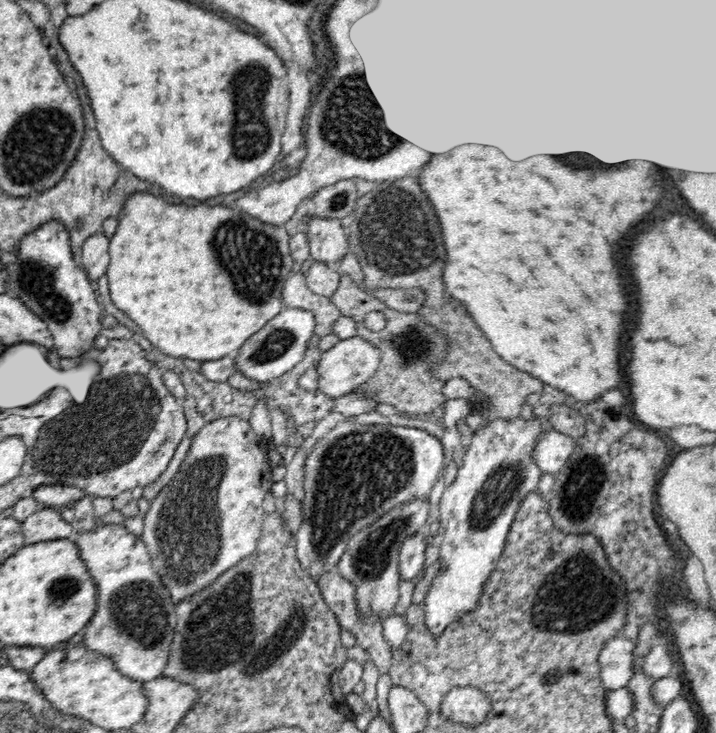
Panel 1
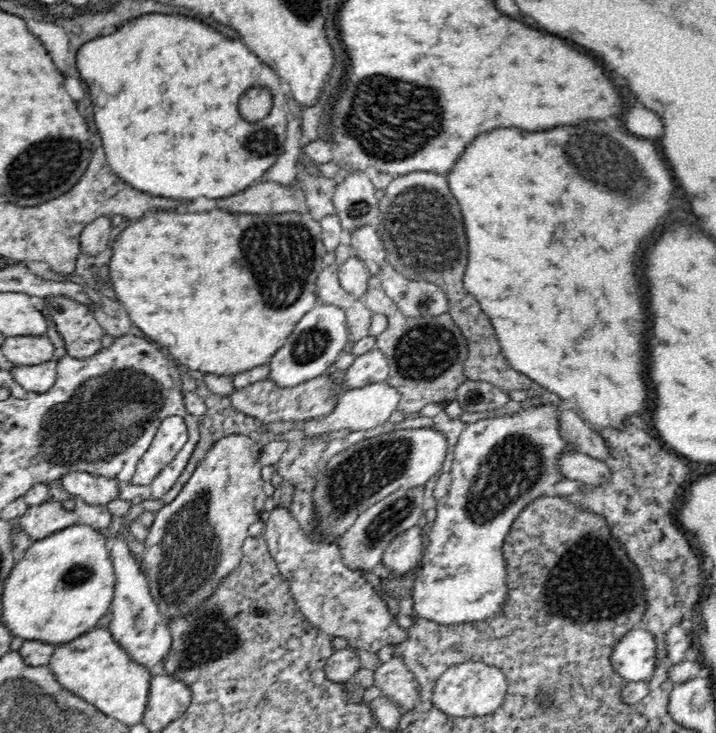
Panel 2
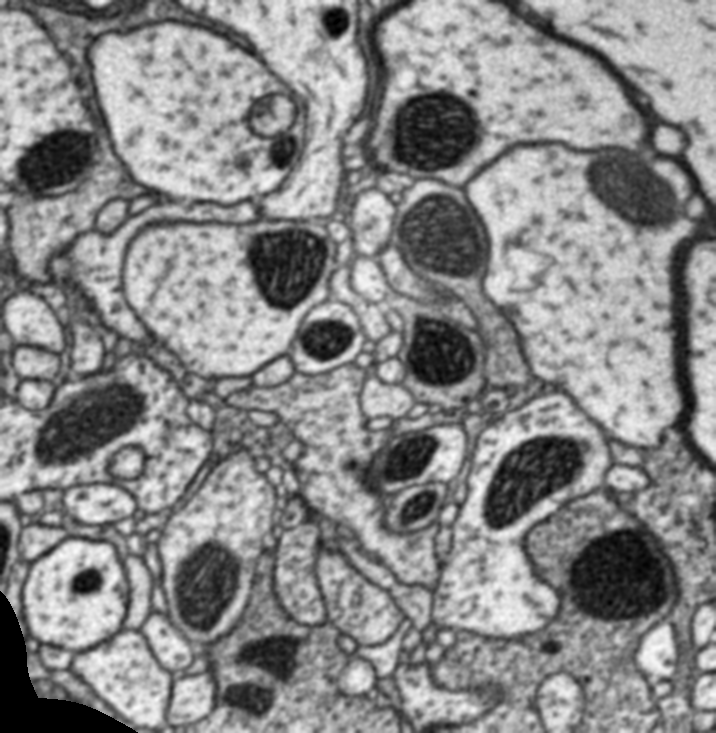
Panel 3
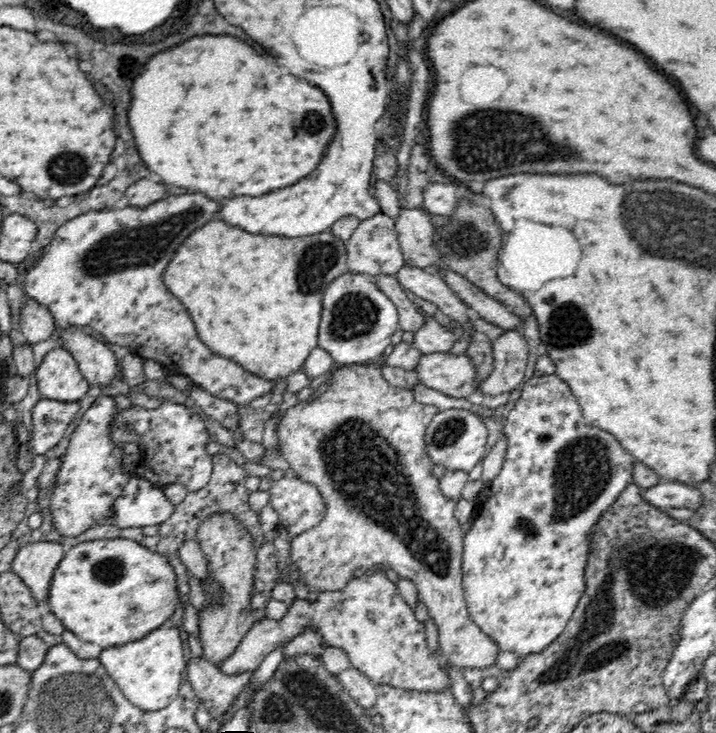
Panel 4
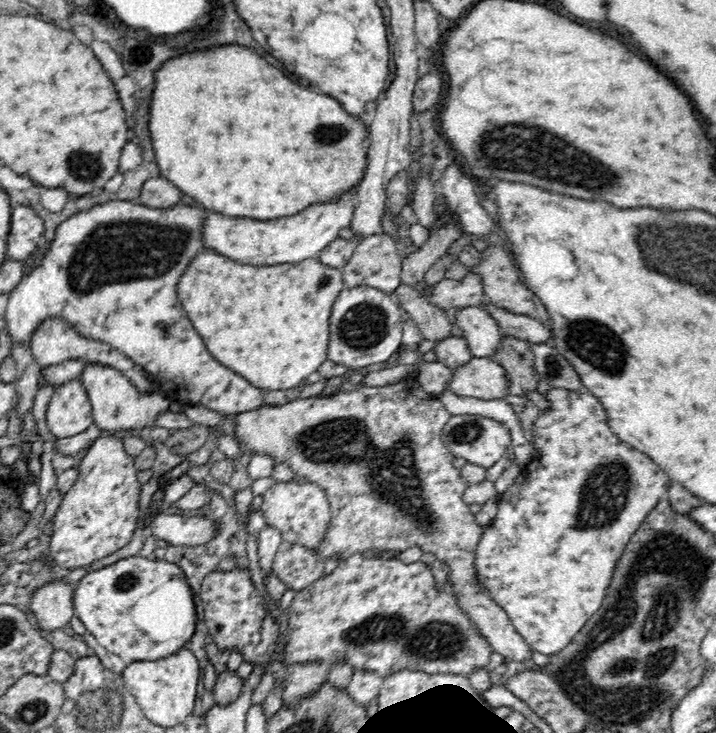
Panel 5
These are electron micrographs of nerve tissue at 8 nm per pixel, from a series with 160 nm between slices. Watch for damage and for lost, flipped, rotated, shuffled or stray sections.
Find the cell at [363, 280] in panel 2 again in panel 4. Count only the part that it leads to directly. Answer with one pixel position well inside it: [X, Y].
[422, 284]

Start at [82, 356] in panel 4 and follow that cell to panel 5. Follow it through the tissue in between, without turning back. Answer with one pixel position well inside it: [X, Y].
[116, 405]

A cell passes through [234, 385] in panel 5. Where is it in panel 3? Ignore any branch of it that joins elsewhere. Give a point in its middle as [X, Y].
[94, 264]

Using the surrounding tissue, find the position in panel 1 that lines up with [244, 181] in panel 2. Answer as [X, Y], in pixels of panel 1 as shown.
[241, 184]

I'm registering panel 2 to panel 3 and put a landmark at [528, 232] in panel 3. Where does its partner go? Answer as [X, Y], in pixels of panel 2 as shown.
[521, 226]

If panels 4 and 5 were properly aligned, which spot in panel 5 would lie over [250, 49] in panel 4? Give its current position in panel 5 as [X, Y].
[249, 50]

